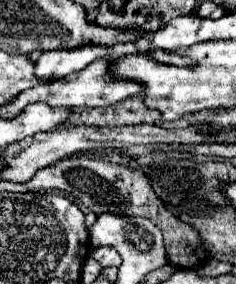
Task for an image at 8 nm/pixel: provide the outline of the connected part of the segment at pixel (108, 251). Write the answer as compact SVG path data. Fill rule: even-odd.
M94 247L92 251L90 251L90 255L92 255L92 259L96 259L102 267L110 267L110 265L114 265L114 267L118 267L120 265L120 255L118 255L118 251L114 251L112 247Z

